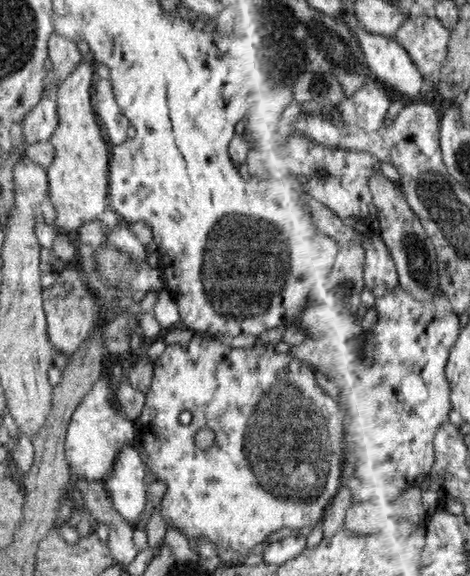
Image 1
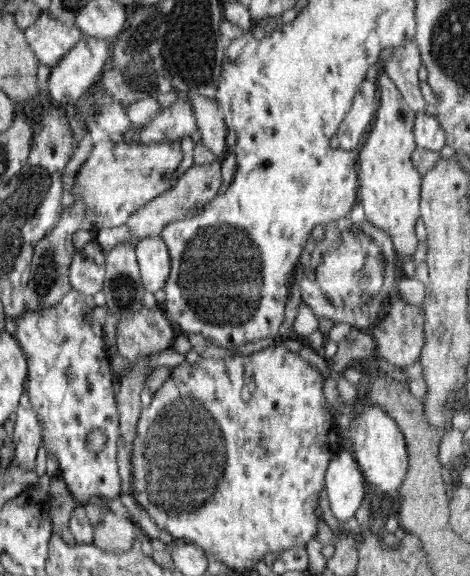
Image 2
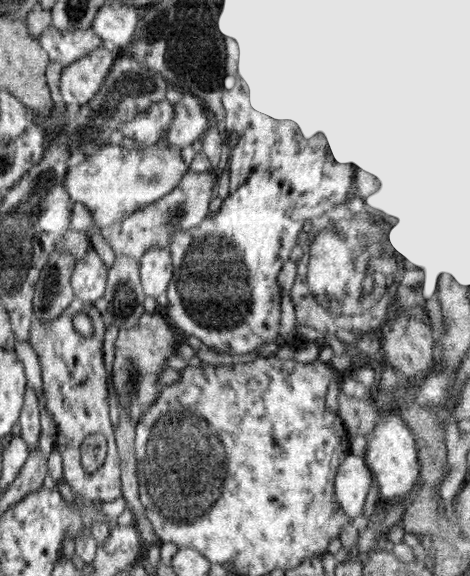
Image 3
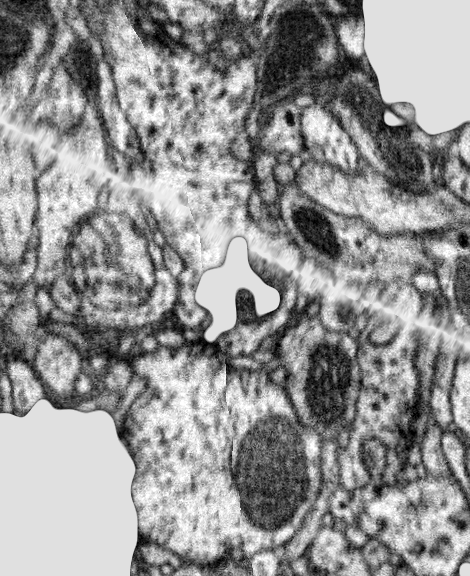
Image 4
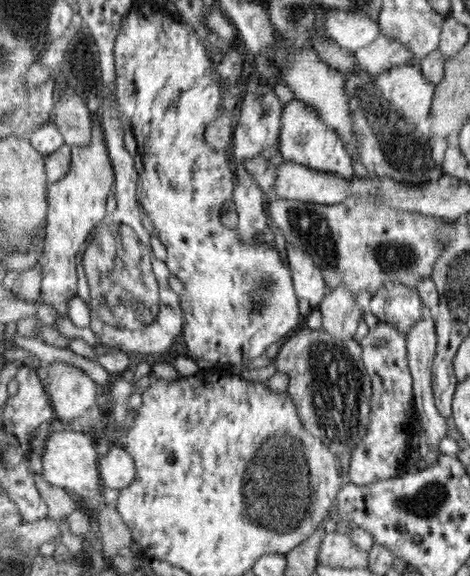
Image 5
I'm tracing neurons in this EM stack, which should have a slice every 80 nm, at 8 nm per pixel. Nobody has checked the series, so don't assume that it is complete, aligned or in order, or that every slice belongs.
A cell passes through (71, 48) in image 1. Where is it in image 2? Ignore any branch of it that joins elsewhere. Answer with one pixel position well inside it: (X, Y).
(403, 68)

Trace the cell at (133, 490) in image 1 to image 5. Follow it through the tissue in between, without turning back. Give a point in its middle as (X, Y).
(116, 468)

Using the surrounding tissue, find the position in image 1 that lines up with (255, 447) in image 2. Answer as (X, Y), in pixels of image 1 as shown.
(213, 441)

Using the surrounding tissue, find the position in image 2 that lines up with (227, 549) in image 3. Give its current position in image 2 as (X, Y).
(226, 548)

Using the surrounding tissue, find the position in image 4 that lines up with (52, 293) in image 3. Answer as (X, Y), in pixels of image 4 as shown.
(433, 311)

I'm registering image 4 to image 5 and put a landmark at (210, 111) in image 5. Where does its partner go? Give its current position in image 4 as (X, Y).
(222, 129)

